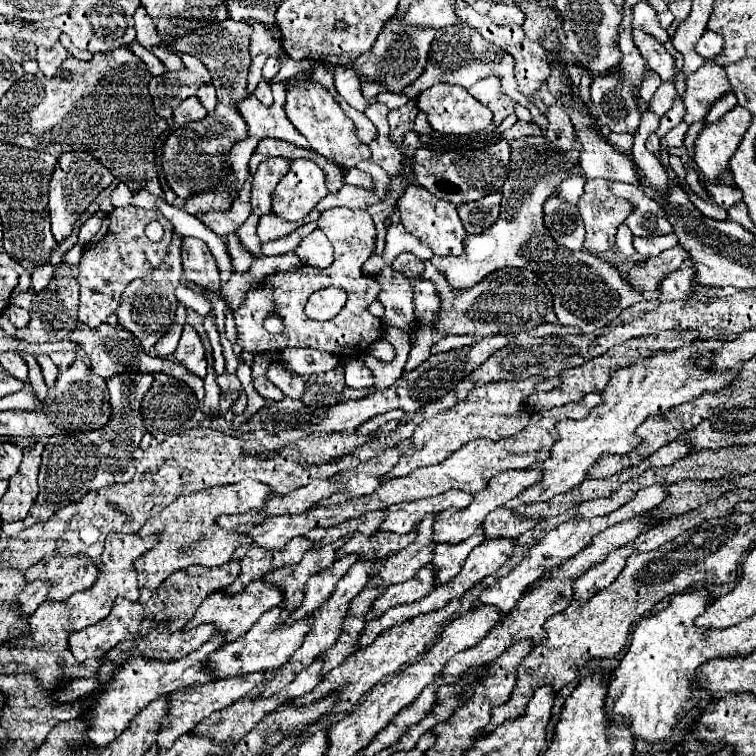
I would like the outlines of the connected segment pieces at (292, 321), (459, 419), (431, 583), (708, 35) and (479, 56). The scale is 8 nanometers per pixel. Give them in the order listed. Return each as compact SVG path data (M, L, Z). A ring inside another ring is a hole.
M329 208L325 210L317 226L325 232L325 236L331 240L334 250L334 262L329 268L311 272L313 266L299 266L293 272L275 272L273 276L265 278L263 288L249 290L245 301L240 305L233 316L237 329L237 344L252 354L267 351L283 350L289 346L295 348L315 348L337 356L361 356L369 350L369 346L383 336L383 324L379 318L369 314L369 304L377 300L381 292L381 284L377 278L363 278L362 265L371 256L375 248L375 224L367 210L351 210L351 208ZM330 286L343 288L347 292L347 304L345 308L327 322L317 322L305 316L303 306L305 300L321 288ZM273 312L279 312L283 316L285 332L272 334L263 326L264 320Z
M531 376L529 380L499 380L499 382L487 382L483 386L475 386L467 400L459 402L457 406L439 412L433 418L423 420L415 434L411 436L411 446L403 450L401 460L393 466L393 470L387 474L389 478L405 476L413 472L415 468L431 466L443 462L447 456L451 456L455 450L459 450L463 444L475 438L507 438L519 430L523 430L531 418L531 410L527 410L525 398L533 394L535 386L539 382L545 382L543 376Z
M427 564L425 568L421 568L411 580L405 580L401 584L393 584L385 590L385 594L381 594L375 602L371 612L367 614L367 618L379 618L383 612L387 612L393 606L399 604L411 604L423 596L427 596L431 590L435 588L435 566Z
M707 30L699 42L695 44L695 52L703 58L715 58L717 54L723 52L723 38L719 38L719 34Z
M459 24L457 26L447 26L443 30L437 30L437 36L435 36L435 42L431 44L427 66L425 66L423 74L429 74L429 88L435 86L435 84L441 84L441 82L471 88L475 82L479 82L483 78L497 76L499 82L501 82L501 90L507 96L515 98L515 102L519 102L519 104L521 104L521 98L523 98L523 94L519 92L519 88L515 84L515 78L513 78L513 58L511 58L511 54L507 54L503 48L487 42L477 30L471 30L463 24L461 26Z

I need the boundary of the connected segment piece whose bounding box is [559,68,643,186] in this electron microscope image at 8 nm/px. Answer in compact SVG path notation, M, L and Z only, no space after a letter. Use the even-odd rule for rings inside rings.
M585 68L582 69L582 78L580 85L574 89L573 94L573 82L569 82L569 92L561 94L559 96L559 102L565 106L565 110L569 112L571 116L571 122L577 130L577 138L579 138L579 144L581 144L581 150L583 150L583 156L581 156L581 166L587 174L587 178L603 178L603 180L609 180L609 182L625 182L625 184L635 184L635 186L643 186L643 180L641 180L641 172L639 168L635 166L631 154L631 148L633 148L633 138L631 134L609 134L609 140L605 138L605 134L601 132L601 126L597 122L597 118L591 114L591 96L590 85L591 78L585 73ZM613 142L613 144L611 144ZM619 150L625 150L625 152L619 152Z

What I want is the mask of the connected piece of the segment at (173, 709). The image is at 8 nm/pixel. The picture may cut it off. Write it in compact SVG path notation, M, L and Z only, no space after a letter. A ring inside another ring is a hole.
M247 674L247 676L233 676L233 678L219 678L207 684L199 684L199 686L189 686L187 690L179 690L175 694L169 694L169 712L171 712L171 720L167 724L161 726L159 736L157 736L157 746L161 748L171 748L173 742L191 732L203 718L207 718L209 714L213 714L215 710L221 710L229 704L233 704L235 700L243 698L245 694L253 692L259 688L259 684L265 682L265 674Z

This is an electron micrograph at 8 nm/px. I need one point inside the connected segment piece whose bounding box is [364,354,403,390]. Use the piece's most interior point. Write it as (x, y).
(385, 374)

